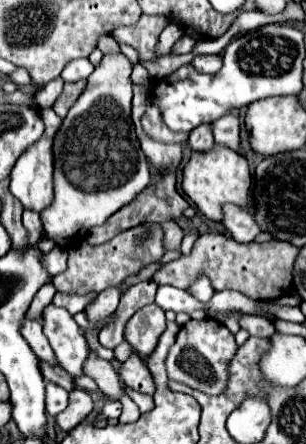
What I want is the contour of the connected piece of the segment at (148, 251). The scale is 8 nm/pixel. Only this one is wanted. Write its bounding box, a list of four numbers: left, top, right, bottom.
[51,223,165,293]

